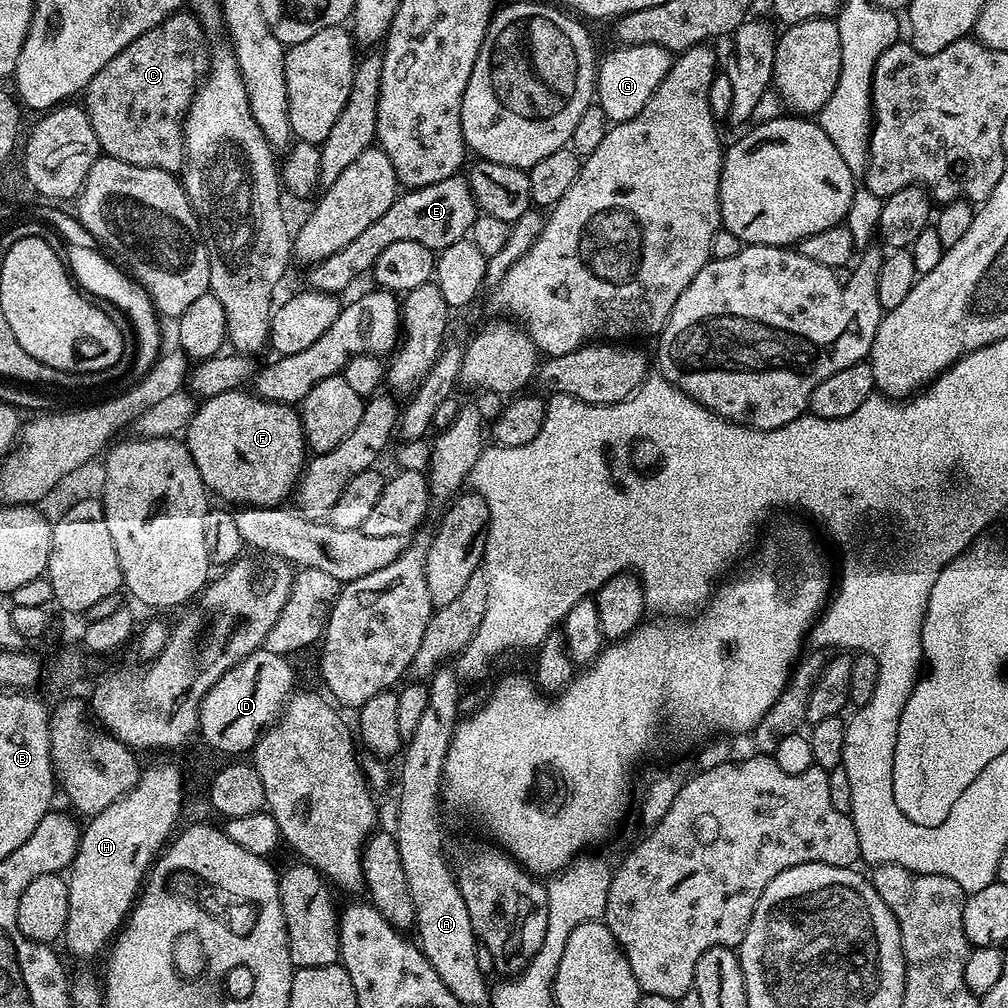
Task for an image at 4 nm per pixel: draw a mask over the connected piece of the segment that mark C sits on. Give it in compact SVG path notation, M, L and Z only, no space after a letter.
M188 10L178 11L158 26L146 30L146 34L138 34L126 50L114 54L114 58L110 58L110 62L94 74L82 93L82 107L88 113L90 126L94 126L103 155L118 158L118 162L130 162L130 166L161 168L170 173L181 167L184 158L184 116L192 105L197 78L207 73L210 63L210 47L204 31L206 28L201 17Z

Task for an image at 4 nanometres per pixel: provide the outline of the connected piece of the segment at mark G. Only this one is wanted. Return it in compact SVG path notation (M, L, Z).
M647 44L646 46L616 46L608 57L601 59L596 73L595 99L598 101L609 121L619 122L634 118L646 102L650 102L650 94L658 90L662 78L670 70L673 57L662 46Z

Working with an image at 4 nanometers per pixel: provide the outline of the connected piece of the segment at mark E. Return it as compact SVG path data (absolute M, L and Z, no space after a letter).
M457 174L446 178L442 182L434 182L430 186L409 188L397 195L396 201L378 218L378 222L370 222L350 246L342 246L325 260L311 265L308 271L309 289L318 292L340 294L343 288L348 288L355 282L356 276L371 273L378 262L378 254L386 250L394 242L422 242L422 246L439 250L450 246L454 242L465 239L478 215L476 198L472 187L463 175Z

